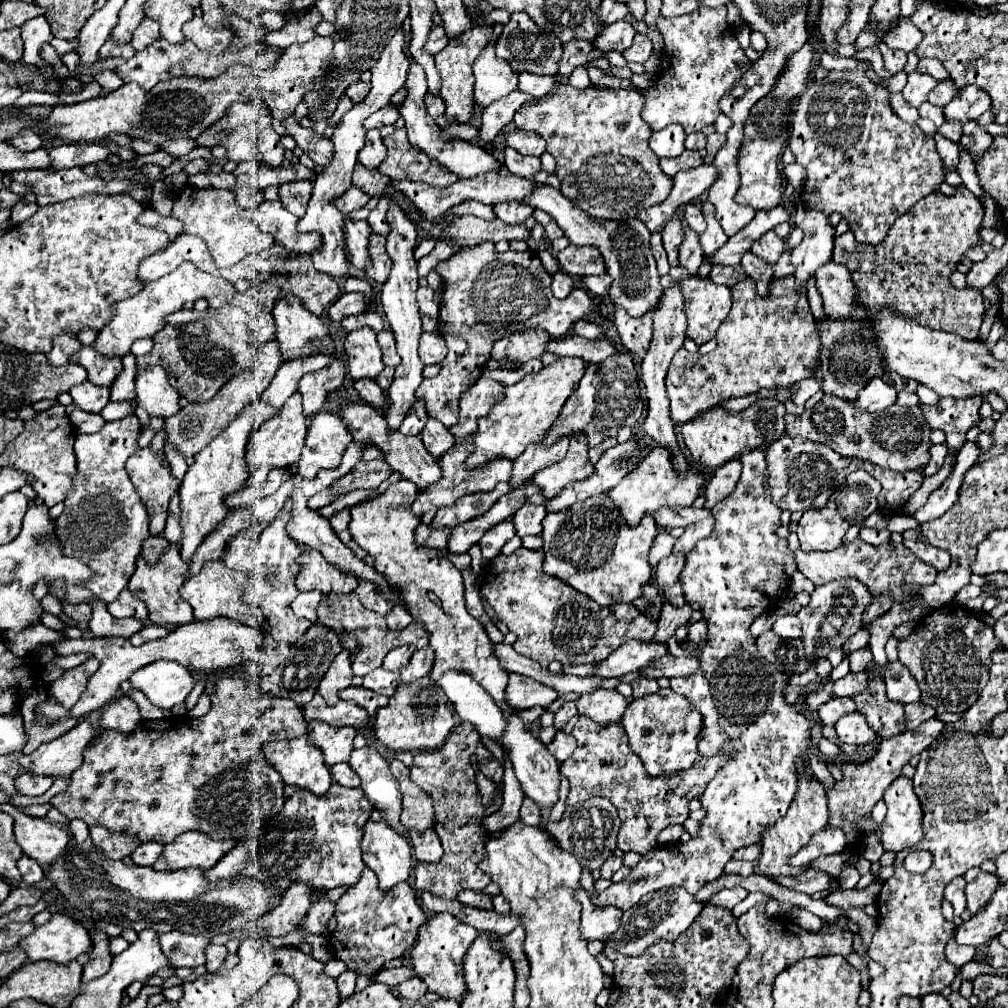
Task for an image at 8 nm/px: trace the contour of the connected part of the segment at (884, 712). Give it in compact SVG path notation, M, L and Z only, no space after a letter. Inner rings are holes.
M866 670L868 686L864 692L854 694L856 712L866 716L868 726L872 726L880 738L892 738L906 730L904 726L904 704L900 702L878 702L884 696L884 680L878 670Z

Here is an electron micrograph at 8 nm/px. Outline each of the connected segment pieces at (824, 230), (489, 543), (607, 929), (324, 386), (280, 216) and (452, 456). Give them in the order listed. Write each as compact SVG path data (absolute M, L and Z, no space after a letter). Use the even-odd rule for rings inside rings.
M804 204L796 206L794 224L804 232L802 244L790 252L792 264L796 268L794 276L798 284L806 284L806 280L832 258L834 226L826 214L820 214Z
M500 522L500 524L496 524L492 530L488 530L488 534L484 534L482 536L482 540L478 542L478 546L480 546L480 550L482 550L482 556L486 558L486 560L492 560L492 558L496 558L498 554L500 554L500 550L502 550L502 546L512 538L516 534L516 530L514 530L514 524L512 522Z
M583 888L575 892L575 899L582 904L580 936L584 940L606 940L610 934L616 932L618 922L622 918L622 910L616 910L612 906L594 910L594 906Z
M336 358L330 364L326 364L324 368L320 368L318 372L306 374L300 380L300 390L298 392L302 394L304 414L308 418L322 410L328 390L336 390L338 386L342 386L344 376L346 376L346 366L340 358Z
M280 200L274 202L262 202L252 210L252 222L258 230L268 232L274 236L274 242L284 246L290 252L296 254L312 254L322 246L322 236L316 232L300 234L296 230L298 218L284 210Z
M466 438L464 442L460 442L460 446L454 446L448 454L444 454L444 458L440 458L440 468L442 468L442 480L436 482L436 486L430 486L428 490L420 492L416 502L412 504L412 510L416 510L416 514L426 514L432 508L440 508L440 506L452 506L460 496L464 494L472 494L472 492L490 492L494 490L494 486L498 482L508 482L508 474L512 472L512 460L508 458L496 458L490 460L484 466L478 468L468 468L464 464L466 456L472 452L472 438Z

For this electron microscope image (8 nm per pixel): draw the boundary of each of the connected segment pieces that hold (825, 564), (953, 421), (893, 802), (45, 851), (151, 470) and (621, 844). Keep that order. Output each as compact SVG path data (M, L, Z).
M856 538L854 542L842 544L832 552L796 550L794 562L798 570L806 578L810 578L816 586L830 582L832 578L848 578L848 574L856 574L856 578L860 578L860 582L864 582L868 590L872 590L872 594L880 594L880 590L892 590L892 598L896 598L896 602L904 596L904 592L932 584L938 574L936 568L918 560L916 554L912 554L904 544L886 542L880 546L872 546L868 542L862 542L860 538Z
M942 398L934 406L922 406L924 416L928 418L930 428L938 428L946 434L946 444L950 450L962 448L962 442L966 440L968 428L976 426L980 422L978 410L980 410L982 398Z
M898 776L882 798L888 806L882 822L882 846L888 852L900 852L922 840L922 808L914 794L912 780Z
M4 804L2 810L14 818L16 842L28 858L34 858L42 868L48 868L56 858L60 858L70 840L64 828L50 824L44 818L28 816L10 804Z
M142 448L128 458L126 470L132 484L136 486L136 494L148 510L150 534L162 532L168 514L168 500L178 492L180 482L148 448Z
M580 716L572 734L578 746L574 754L560 766L560 774L570 782L566 806L574 806L578 800L588 800L594 796L608 798L616 806L622 820L618 834L618 848L622 852L632 850L646 854L656 848L658 834L666 826L682 824L688 818L688 802L704 792L704 786L708 786L708 782L724 764L724 754L716 758L700 758L700 762L696 762L696 766L684 774L674 774L672 778L650 778L642 768L640 758L628 750L628 738L622 726L600 728L590 718Z

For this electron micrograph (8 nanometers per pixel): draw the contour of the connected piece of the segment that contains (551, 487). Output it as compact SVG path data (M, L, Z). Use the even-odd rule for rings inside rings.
M574 436L570 440L566 458L558 464L550 466L548 470L542 470L540 474L534 474L532 482L540 488L546 500L550 500L564 484L584 480L588 474L592 474L594 466L588 462L588 444L584 436Z

